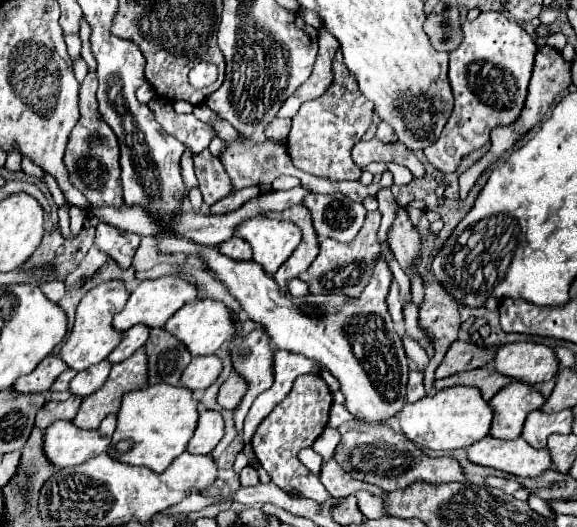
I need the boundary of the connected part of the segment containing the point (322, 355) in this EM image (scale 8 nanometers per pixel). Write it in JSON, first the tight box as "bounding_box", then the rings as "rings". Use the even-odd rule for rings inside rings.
{"bounding_box":[156,237,408,423],"rings":[[[178,237],[156,239],[158,251],[162,253],[198,257],[202,263],[206,263],[210,271],[240,301],[248,317],[264,327],[272,347],[316,359],[324,369],[328,369],[340,383],[344,407],[356,419],[366,423],[386,423],[402,409],[406,399],[408,361],[400,335],[394,331],[392,317],[386,309],[392,273],[384,259],[376,259],[372,279],[360,299],[350,301],[348,297],[338,295],[292,297],[282,293],[278,283],[262,273],[262,267],[254,261],[230,261],[218,253],[218,247],[200,247],[192,241],[178,241]]]}

